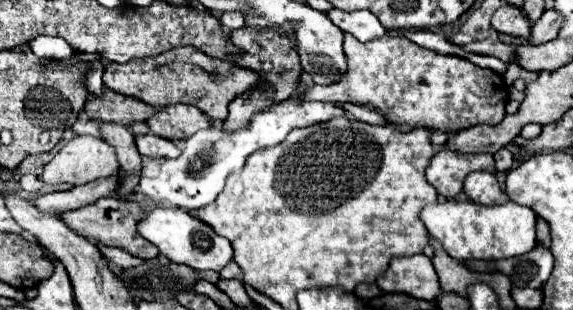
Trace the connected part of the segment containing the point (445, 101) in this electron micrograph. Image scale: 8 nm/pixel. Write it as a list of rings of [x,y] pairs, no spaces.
[[[345,34],[343,50],[347,52],[347,76],[333,86],[311,86],[303,94],[299,94],[297,102],[353,102],[353,104],[371,104],[381,114],[385,114],[387,122],[399,126],[399,130],[413,128],[433,128],[433,130],[463,130],[477,124],[499,124],[505,116],[507,104],[507,86],[503,78],[491,70],[479,68],[469,60],[457,56],[439,56],[435,52],[427,52],[419,48],[415,42],[405,36],[383,36],[369,42],[359,42],[355,36]]]

